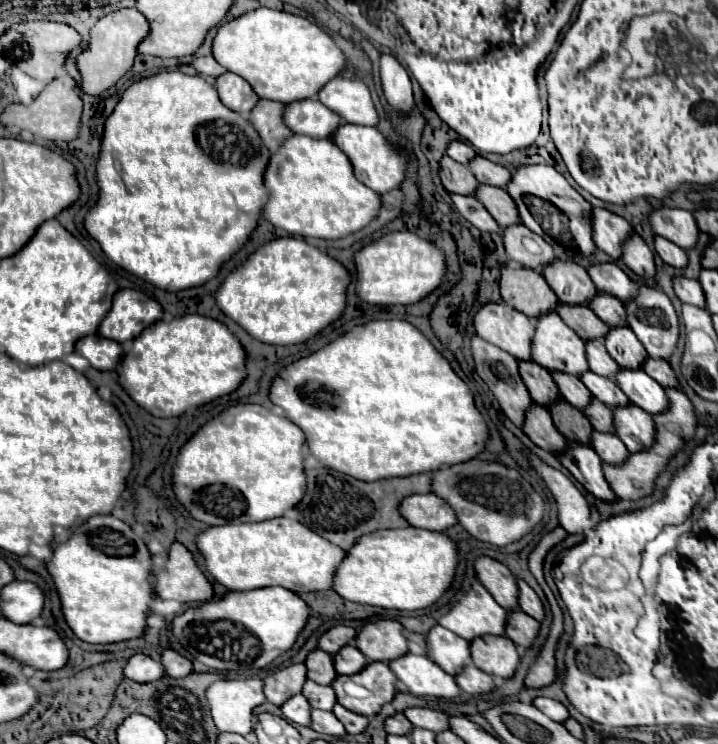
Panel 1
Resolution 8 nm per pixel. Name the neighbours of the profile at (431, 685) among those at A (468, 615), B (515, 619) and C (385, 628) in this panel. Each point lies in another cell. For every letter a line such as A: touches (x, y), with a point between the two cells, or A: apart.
A: apart
B: apart
C: touches (397, 657)

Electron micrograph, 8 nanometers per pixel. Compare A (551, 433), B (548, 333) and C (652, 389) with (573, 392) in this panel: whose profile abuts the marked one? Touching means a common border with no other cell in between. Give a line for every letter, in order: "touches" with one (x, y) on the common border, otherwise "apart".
A: apart
B: touches (564, 372)
C: apart

